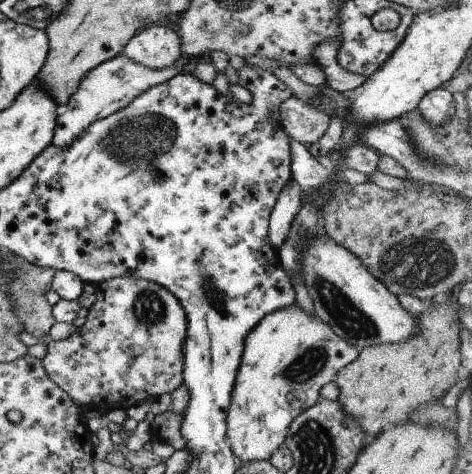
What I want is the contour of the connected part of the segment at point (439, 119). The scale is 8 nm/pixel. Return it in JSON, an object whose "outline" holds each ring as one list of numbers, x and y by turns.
{"outline":[[447,82,441,83,437,88,424,93,418,103,420,114,432,126,440,126,443,122,448,123,448,117,454,114,454,102,452,93,445,88]]}

